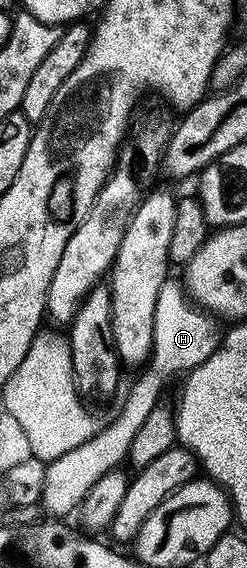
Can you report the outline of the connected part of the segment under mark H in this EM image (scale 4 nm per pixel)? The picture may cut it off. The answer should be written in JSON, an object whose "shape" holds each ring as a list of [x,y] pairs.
{"shape":[[[169,277],[162,284],[161,291],[157,295],[156,310],[154,311],[153,323],[153,349],[146,365],[140,370],[140,377],[131,385],[131,398],[123,405],[123,410],[108,423],[98,430],[97,433],[85,443],[81,443],[79,447],[73,448],[68,454],[61,455],[56,461],[50,462],[46,466],[44,491],[41,500],[42,507],[48,509],[50,516],[55,519],[63,519],[71,513],[75,508],[82,506],[86,499],[86,495],[90,488],[103,475],[111,470],[118,470],[120,466],[128,460],[130,444],[133,443],[133,437],[137,435],[137,431],[141,428],[141,423],[149,417],[149,413],[153,411],[159,402],[162,400],[163,389],[171,377],[188,373],[195,369],[205,361],[216,349],[219,342],[219,330],[217,331],[214,323],[214,318],[207,314],[204,310],[199,309],[190,297],[187,295],[186,288],[183,283],[176,278]]]}

